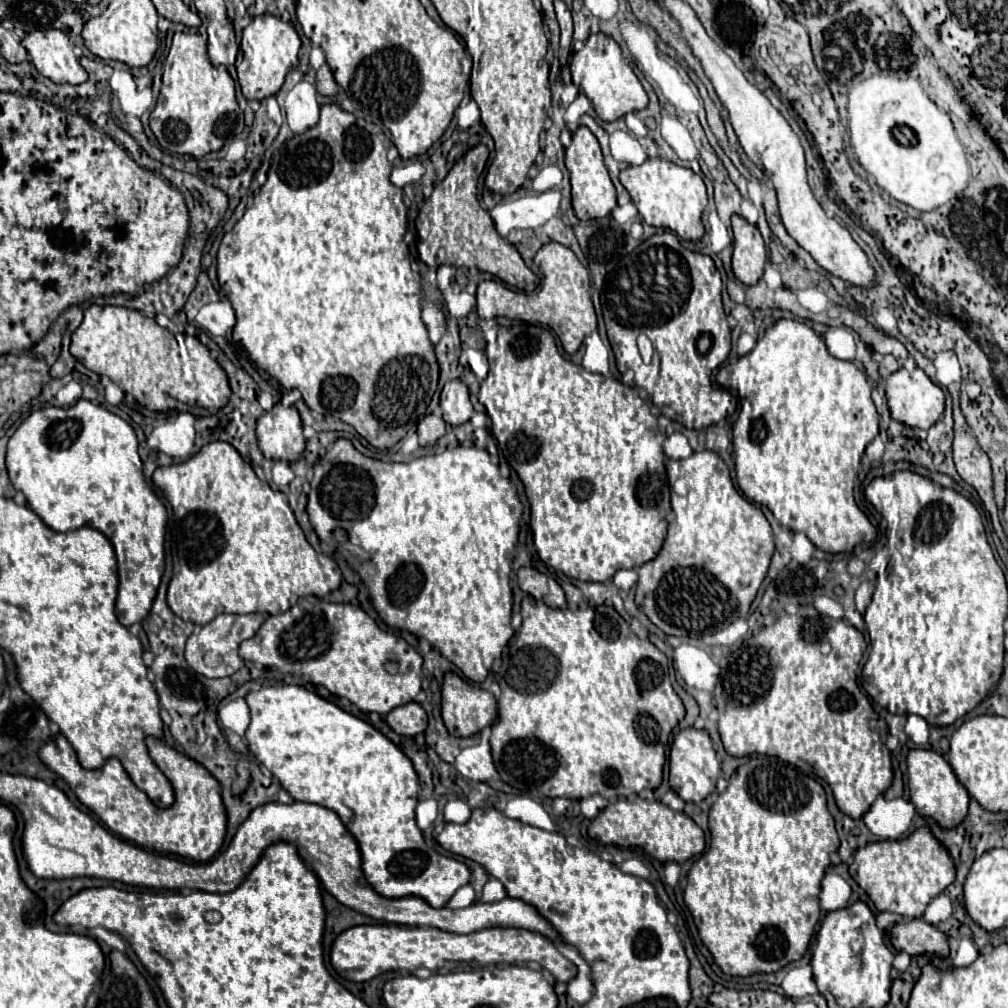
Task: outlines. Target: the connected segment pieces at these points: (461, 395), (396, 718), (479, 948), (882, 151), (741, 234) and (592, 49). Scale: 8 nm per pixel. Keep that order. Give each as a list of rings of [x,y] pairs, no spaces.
[[[449,380],[445,384],[441,392],[441,410],[449,426],[461,426],[471,420],[475,410],[469,402],[469,390],[461,380]]]
[[[409,702],[391,710],[385,716],[385,722],[397,734],[417,736],[417,734],[423,734],[427,728],[427,712],[417,702]]]
[[[361,924],[361,926],[351,926],[347,930],[343,930],[331,946],[331,966],[333,970],[353,982],[365,982],[375,978],[381,972],[387,970],[395,970],[395,968],[403,968],[413,972],[415,968],[429,968],[429,970],[439,970],[445,968],[451,962],[475,962],[475,964],[499,964],[499,962],[537,962],[539,966],[547,968],[555,980],[559,982],[567,982],[577,974],[577,966],[573,962],[569,962],[555,946],[551,940],[547,940],[545,936],[541,936],[539,932],[531,932],[531,930],[521,930],[521,928],[487,928],[487,930],[479,930],[479,932],[471,932],[471,934],[453,934],[453,932],[445,932],[439,928],[421,928],[421,926],[397,926],[397,924]]]
[[[871,76],[849,88],[849,134],[851,146],[859,164],[877,180],[877,184],[889,192],[895,200],[927,212],[959,194],[971,176],[965,148],[955,136],[949,116],[927,98],[921,84],[915,78],[893,78],[893,76]]]
[[[741,216],[731,218],[731,228],[733,228],[733,236],[735,236],[733,238],[733,274],[743,286],[755,286],[755,282],[759,282],[763,278],[765,264],[769,262],[767,244],[765,244],[761,232],[757,230],[757,226],[747,224]]]
[[[603,32],[591,34],[585,40],[583,48],[573,54],[571,78],[573,78],[573,84],[577,88],[581,88],[583,94],[591,100],[595,114],[605,122],[613,122],[629,112],[643,110],[649,102],[649,98],[647,98],[639,78],[635,76],[631,64],[623,58],[619,44],[613,38],[605,36]]]

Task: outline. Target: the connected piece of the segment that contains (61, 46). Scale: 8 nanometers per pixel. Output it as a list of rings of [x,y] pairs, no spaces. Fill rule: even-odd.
[[[35,30],[23,38],[23,46],[37,72],[51,82],[83,84],[87,80],[85,68],[79,64],[69,38],[61,30]]]

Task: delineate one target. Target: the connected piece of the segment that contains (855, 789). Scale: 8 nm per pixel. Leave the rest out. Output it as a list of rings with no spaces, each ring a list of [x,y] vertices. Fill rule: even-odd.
[[[811,606],[801,608],[797,614],[785,614],[773,626],[765,626],[757,636],[747,636],[741,646],[735,644],[727,672],[721,676],[713,694],[725,752],[729,756],[775,756],[797,768],[805,762],[817,778],[831,786],[839,810],[853,820],[861,818],[893,782],[891,754],[885,748],[887,726],[857,684],[857,670],[865,648],[867,644],[859,630],[843,620],[819,614]],[[821,646],[829,646],[831,650],[823,654]]]

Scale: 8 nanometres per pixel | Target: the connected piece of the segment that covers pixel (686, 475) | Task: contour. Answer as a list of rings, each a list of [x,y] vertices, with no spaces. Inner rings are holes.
[[[709,450],[693,452],[691,458],[667,462],[667,474],[669,474],[669,484],[671,484],[671,508],[673,508],[675,518],[669,522],[669,534],[667,534],[667,540],[665,540],[661,552],[657,554],[657,558],[643,564],[641,568],[637,568],[639,580],[637,580],[637,590],[635,590],[635,604],[665,634],[677,636],[677,638],[687,636],[691,640],[701,640],[705,634],[715,634],[715,632],[723,630],[725,626],[729,626],[731,622],[735,622],[737,618],[745,618],[749,614],[751,602],[757,596],[757,590],[759,590],[759,586],[767,574],[767,568],[769,568],[769,562],[773,556],[773,532],[771,532],[771,526],[769,526],[765,514],[735,490],[731,476],[729,476],[729,468],[725,466],[725,462],[715,452],[709,452]]]

